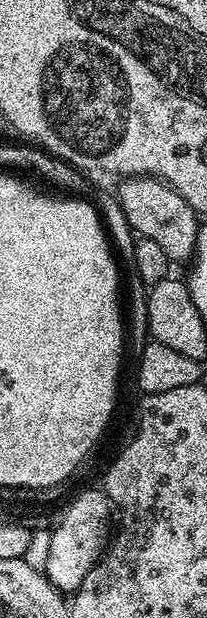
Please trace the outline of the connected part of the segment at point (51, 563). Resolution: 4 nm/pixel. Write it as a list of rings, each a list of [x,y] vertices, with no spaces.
[[[98,487],[90,488],[87,492],[80,493],[79,496],[67,506],[66,513],[62,516],[62,524],[58,522],[53,525],[50,533],[50,545],[48,546],[47,566],[44,571],[47,579],[63,594],[73,594],[77,592],[80,582],[84,582],[88,570],[92,570],[92,566],[97,564],[98,559],[101,558],[104,549],[107,547],[108,537],[111,535],[111,532],[112,505],[105,491],[103,491],[101,487]]]

